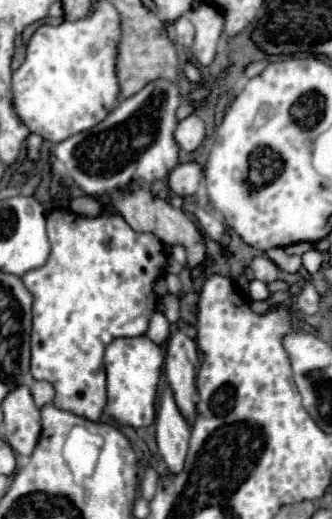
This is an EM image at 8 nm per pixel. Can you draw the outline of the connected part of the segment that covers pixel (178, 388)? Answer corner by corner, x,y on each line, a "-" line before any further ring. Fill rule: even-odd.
175,331
167,343
167,357
165,357
165,375
167,375
167,383
169,389
175,397
177,409
181,411
181,415
187,419
189,425
195,423
197,411
195,411
195,395
197,395
197,385
195,385
195,365
193,361
197,361
197,345
193,339
189,339
185,333

